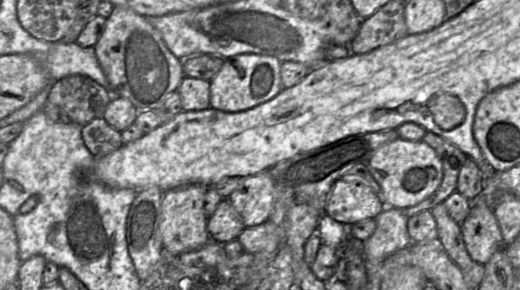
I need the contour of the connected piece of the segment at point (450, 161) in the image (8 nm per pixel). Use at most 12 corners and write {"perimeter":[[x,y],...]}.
{"perimeter":[[431,131],[422,141],[442,164],[437,189],[414,206],[400,209],[407,217],[430,211],[455,192],[467,155]]}

